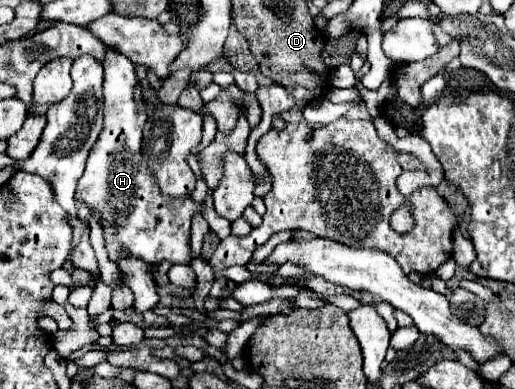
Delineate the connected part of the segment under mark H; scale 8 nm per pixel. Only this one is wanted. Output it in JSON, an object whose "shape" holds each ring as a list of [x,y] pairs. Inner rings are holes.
{"shape":[[[110,49],[104,61],[104,127],[102,133],[90,151],[86,161],[84,175],[78,181],[78,189],[74,199],[88,205],[88,209],[96,209],[102,217],[102,231],[104,243],[108,251],[108,259],[118,263],[118,251],[128,253],[130,257],[142,259],[148,265],[158,265],[162,261],[170,263],[190,263],[190,223],[196,213],[204,211],[204,201],[196,203],[192,197],[166,197],[160,193],[154,173],[150,171],[148,163],[142,157],[142,129],[148,119],[146,103],[136,99],[134,95],[136,77],[134,77],[134,63],[126,59],[126,55],[116,53]]]}

